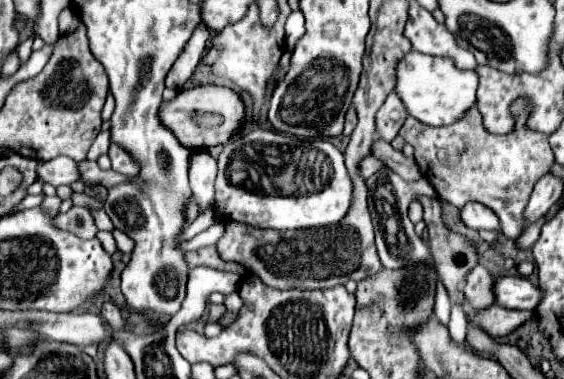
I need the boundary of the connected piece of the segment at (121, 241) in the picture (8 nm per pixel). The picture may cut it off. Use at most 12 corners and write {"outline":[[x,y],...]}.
{"outline":[[113,229],[117,249],[129,253],[133,243],[123,231]]}

